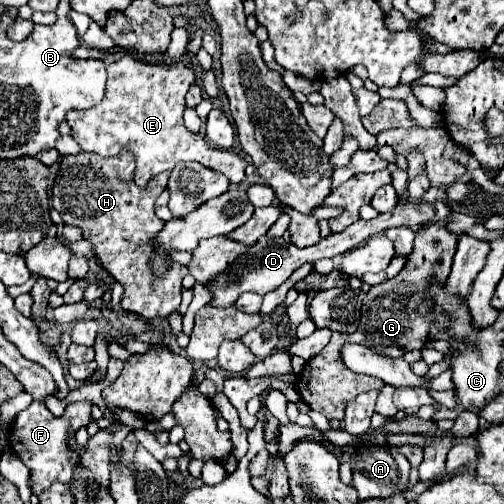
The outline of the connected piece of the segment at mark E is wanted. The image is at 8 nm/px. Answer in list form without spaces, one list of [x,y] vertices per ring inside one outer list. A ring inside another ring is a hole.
[[[87,46],[75,48],[71,56],[99,58],[107,66],[107,88],[101,104],[89,110],[69,110],[69,114],[65,114],[65,122],[71,126],[71,136],[81,150],[99,156],[115,156],[123,148],[129,148],[137,160],[137,186],[145,186],[159,172],[173,170],[177,162],[199,162],[219,174],[225,174],[233,184],[245,180],[247,162],[241,156],[231,150],[211,148],[203,136],[193,134],[183,126],[185,94],[195,82],[193,64],[185,60],[153,64],[123,50],[101,52]]]

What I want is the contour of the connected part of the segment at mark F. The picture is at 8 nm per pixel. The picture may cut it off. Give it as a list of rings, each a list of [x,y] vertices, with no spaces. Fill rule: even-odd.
[[[37,400],[17,414],[17,426],[13,422],[9,430],[9,446],[21,458],[21,462],[27,468],[31,468],[33,494],[41,494],[43,490],[49,488],[51,482],[63,482],[63,484],[71,482],[73,470],[81,464],[81,456],[79,452],[73,450],[73,446],[69,446],[69,440],[77,434],[81,426],[87,426],[89,422],[91,422],[91,402],[69,404],[61,418],[53,416],[51,410],[45,406],[45,402]]]

